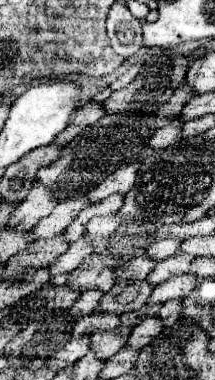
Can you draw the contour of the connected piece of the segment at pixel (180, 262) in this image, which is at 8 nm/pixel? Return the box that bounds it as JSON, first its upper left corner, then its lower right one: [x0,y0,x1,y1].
[146,252,194,284]

